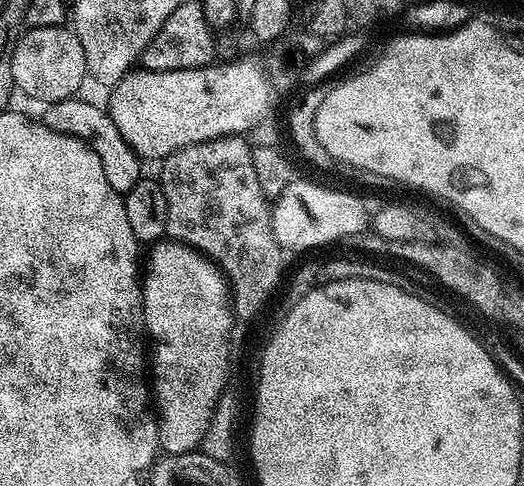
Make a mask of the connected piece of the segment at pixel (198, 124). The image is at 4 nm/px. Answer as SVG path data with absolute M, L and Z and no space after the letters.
M241 58L196 70L153 72L139 68L126 74L110 91L113 124L143 160L162 160L189 144L246 135L271 106L272 79L264 67L263 71L257 63Z

